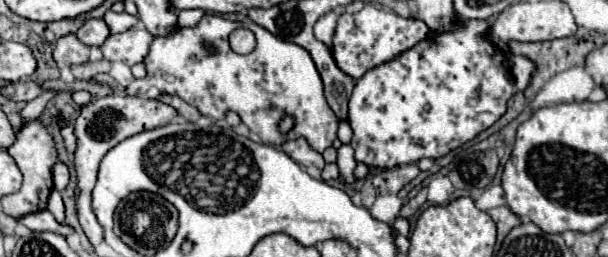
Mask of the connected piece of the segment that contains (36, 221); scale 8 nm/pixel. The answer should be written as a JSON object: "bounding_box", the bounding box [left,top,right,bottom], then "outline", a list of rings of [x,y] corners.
{"bounding_box":[20,209,72,237],"outline":[[[48,209],[36,211],[36,213],[28,213],[28,215],[20,217],[20,221],[22,221],[30,231],[54,231],[54,233],[60,233],[60,235],[64,235],[64,237],[72,233],[72,227],[60,225]]]}

